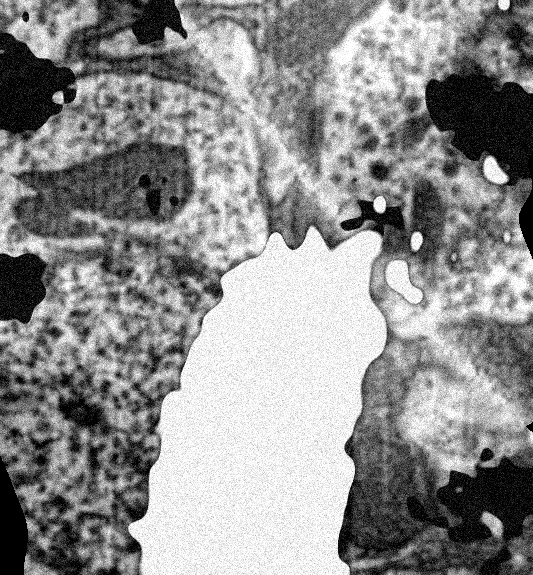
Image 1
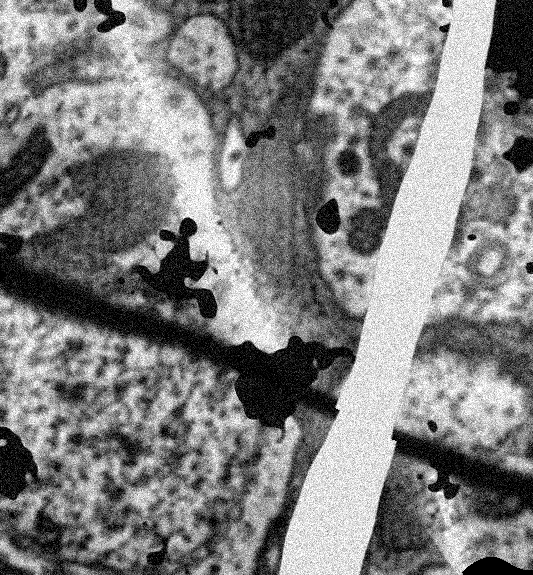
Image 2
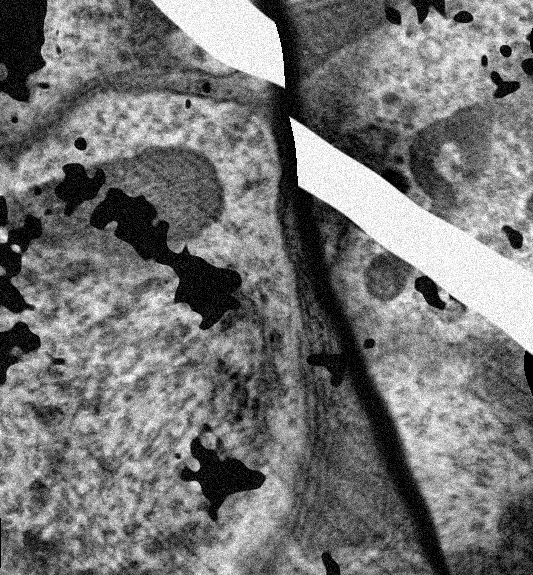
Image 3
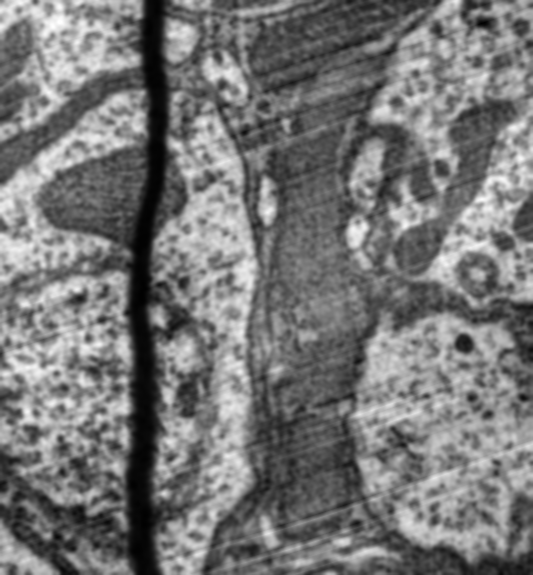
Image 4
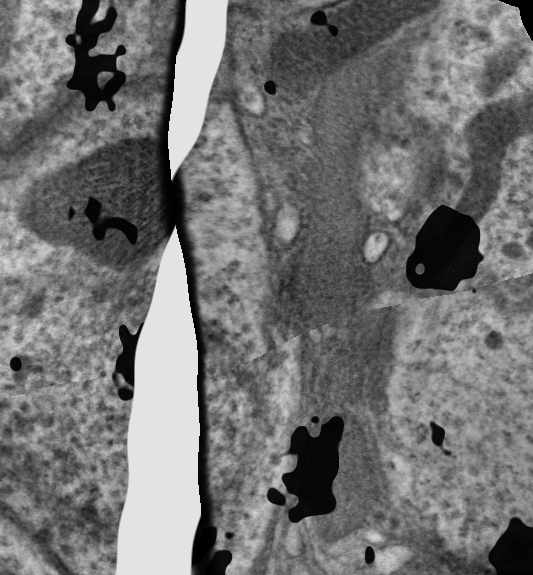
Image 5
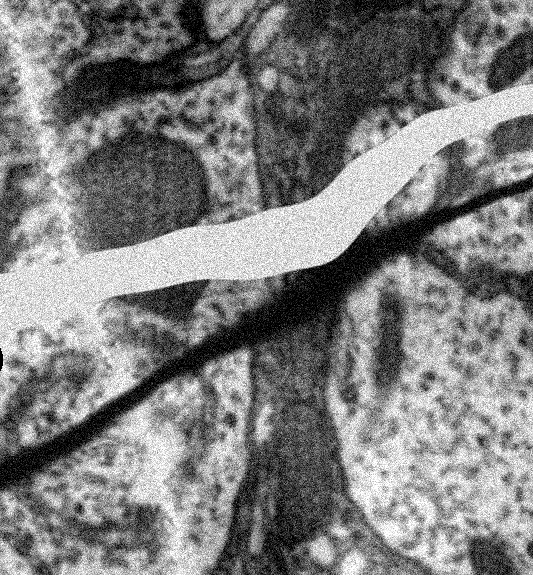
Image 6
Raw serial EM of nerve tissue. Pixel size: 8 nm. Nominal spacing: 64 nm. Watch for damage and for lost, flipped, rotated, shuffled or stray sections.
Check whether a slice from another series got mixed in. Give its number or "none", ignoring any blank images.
none

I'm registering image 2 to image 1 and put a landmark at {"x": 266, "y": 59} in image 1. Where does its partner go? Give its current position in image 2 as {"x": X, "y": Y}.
{"x": 243, "y": 53}

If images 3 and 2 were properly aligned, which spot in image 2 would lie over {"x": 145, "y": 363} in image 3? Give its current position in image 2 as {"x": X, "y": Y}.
{"x": 153, "y": 353}

